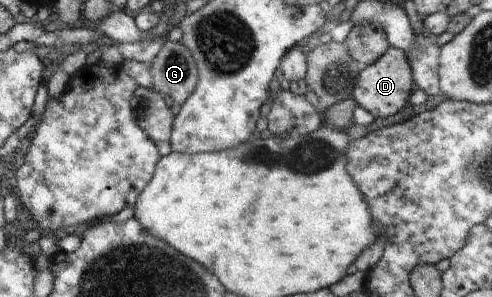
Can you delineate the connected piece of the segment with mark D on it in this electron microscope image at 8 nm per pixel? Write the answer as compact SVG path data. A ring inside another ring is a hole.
M390 48L370 66L363 66L358 81L358 88L354 91L354 100L357 106L363 107L371 113L374 119L391 117L395 113L405 110L409 95L413 91L409 57L399 48Z

